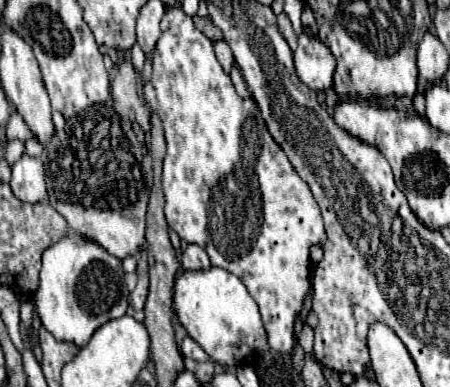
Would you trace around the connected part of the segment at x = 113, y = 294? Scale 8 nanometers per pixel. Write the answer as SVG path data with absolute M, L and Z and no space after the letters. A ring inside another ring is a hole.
M76 234L64 236L42 256L40 286L34 294L34 306L42 326L56 340L72 342L78 348L86 346L96 328L126 314L128 290L124 286L120 260L102 246L96 246L96 242L88 242Z

